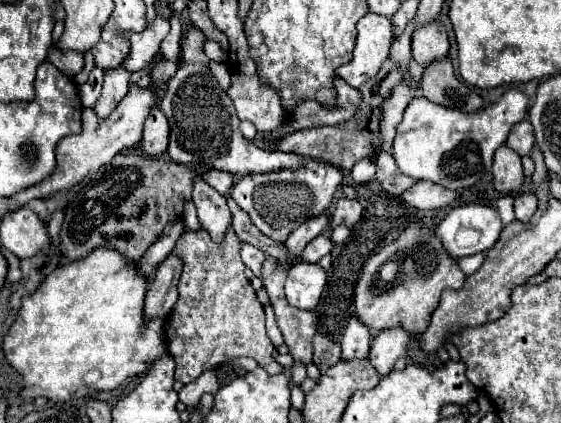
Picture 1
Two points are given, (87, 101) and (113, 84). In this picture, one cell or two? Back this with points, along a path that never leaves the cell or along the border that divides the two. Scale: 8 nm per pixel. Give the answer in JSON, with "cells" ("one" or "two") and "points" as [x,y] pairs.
{"cells":"two","points":[[93,108],[94,104],[98,101],[99,95],[101,94],[101,89],[105,78],[105,71]]}

